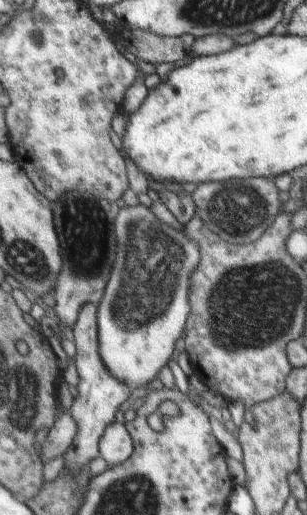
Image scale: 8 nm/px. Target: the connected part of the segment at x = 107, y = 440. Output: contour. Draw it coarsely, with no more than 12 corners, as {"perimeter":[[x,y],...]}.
{"perimeter":[[126,424],[108,427],[100,456],[115,466],[130,459],[135,445]]}

